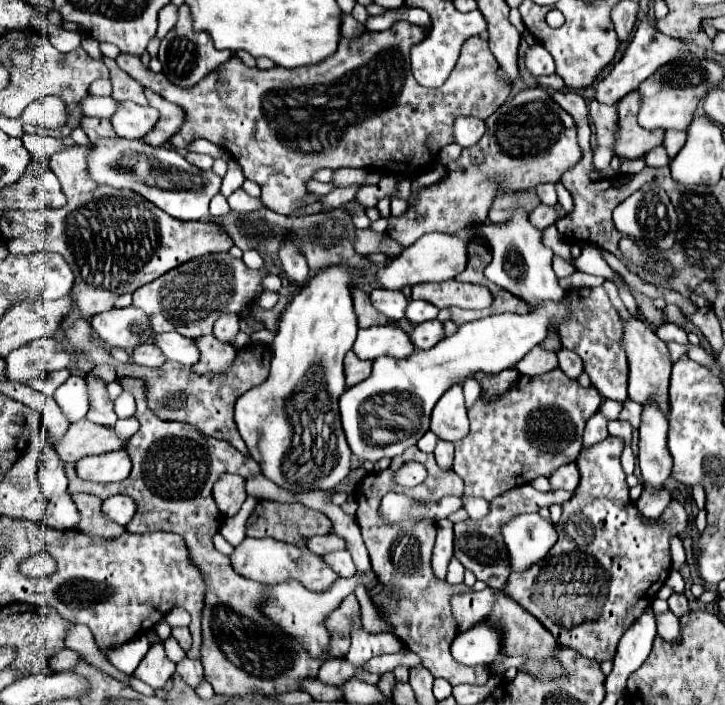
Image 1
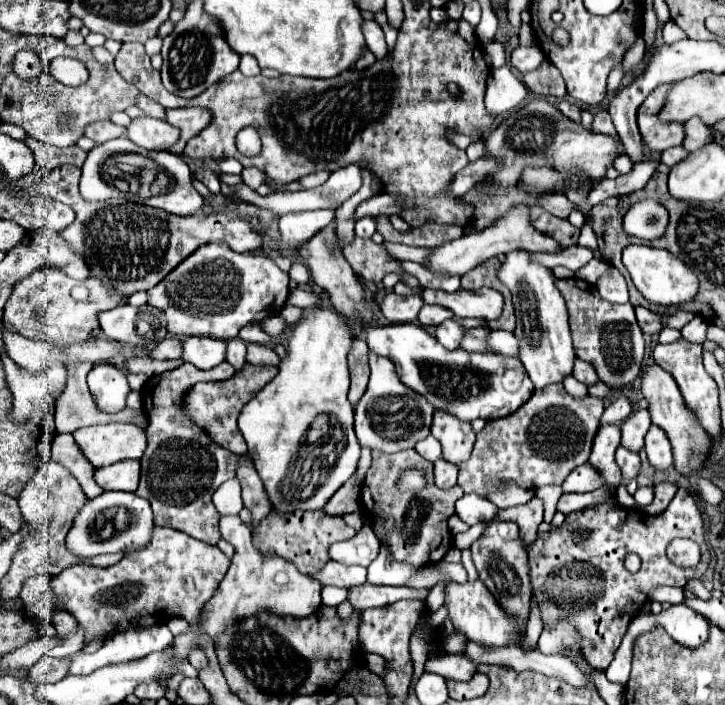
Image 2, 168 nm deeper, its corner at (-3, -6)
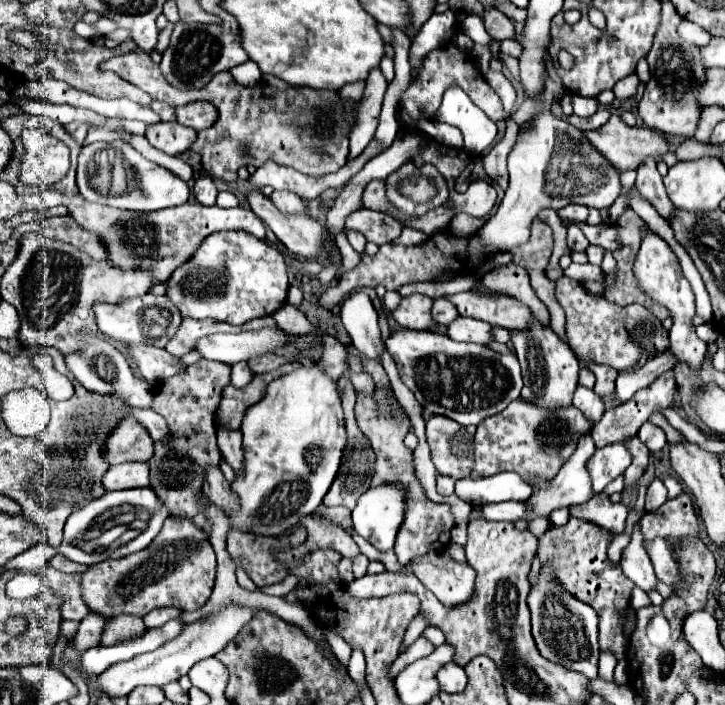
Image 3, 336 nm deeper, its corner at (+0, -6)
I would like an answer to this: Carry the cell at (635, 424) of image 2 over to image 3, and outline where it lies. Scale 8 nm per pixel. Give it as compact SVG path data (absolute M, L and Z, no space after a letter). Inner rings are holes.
M624 442L598 448L596 454L588 460L594 492L600 494L612 480L616 480L630 466L630 462L632 462L632 456L624 448Z

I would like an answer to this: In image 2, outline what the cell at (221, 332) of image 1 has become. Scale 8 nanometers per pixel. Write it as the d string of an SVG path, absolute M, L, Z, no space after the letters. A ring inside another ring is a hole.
M231 338L227 340L227 362L233 364L237 370L245 364L245 342L241 338Z

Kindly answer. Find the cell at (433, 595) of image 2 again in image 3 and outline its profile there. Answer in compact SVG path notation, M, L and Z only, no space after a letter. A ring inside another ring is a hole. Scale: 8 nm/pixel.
M416 616L416 618L414 618L414 622L408 626L408 630L406 630L406 634L404 634L404 642L402 642L402 644L404 644L404 648L408 648L408 646L410 646L410 644L420 636L420 634L422 634L422 630L424 630L426 626L428 626L428 624L426 624L426 620Z

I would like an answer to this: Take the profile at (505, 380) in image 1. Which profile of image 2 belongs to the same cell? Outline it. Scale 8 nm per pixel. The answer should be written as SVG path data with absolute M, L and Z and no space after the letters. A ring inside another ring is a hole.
M413 322L365 328L361 338L367 342L371 352L393 360L403 384L423 394L435 408L447 410L467 422L475 418L493 420L513 414L525 400L529 400L535 390L519 360L495 354L485 356L479 352L465 352L461 348L449 352L431 334Z

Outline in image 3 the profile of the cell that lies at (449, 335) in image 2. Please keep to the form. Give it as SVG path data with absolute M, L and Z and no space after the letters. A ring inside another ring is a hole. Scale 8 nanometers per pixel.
M458 316L452 324L448 324L446 334L458 342L474 342L474 344L484 344L484 346L494 340L492 326L488 322L480 322L480 320L464 318L464 316Z

